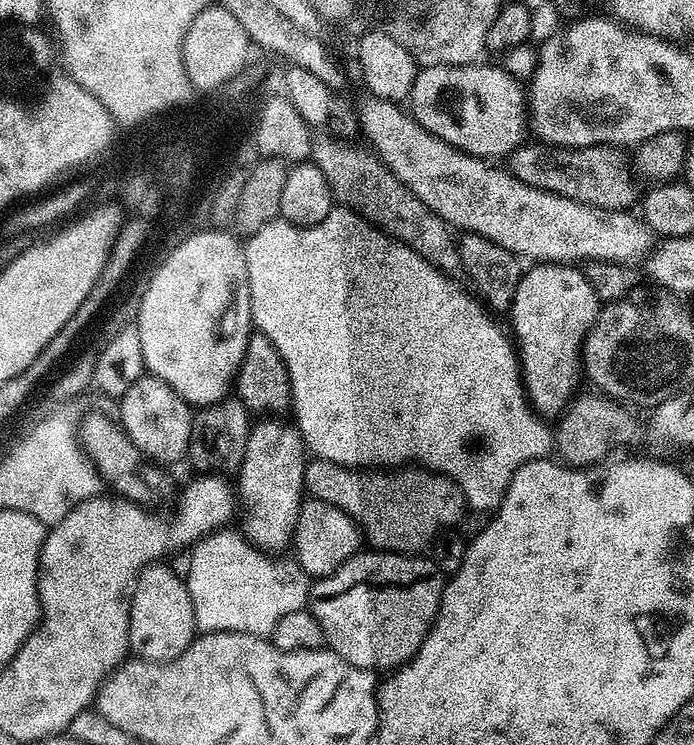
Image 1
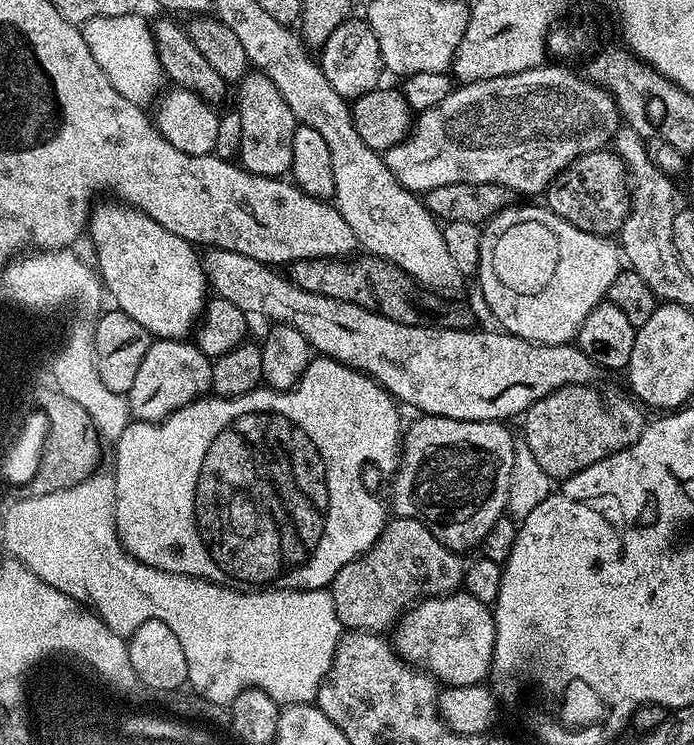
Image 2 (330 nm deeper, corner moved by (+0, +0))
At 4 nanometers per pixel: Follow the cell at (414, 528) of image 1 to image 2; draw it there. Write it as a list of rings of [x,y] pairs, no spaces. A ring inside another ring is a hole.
[[[423,414],[417,415],[415,418],[417,420],[409,428],[407,425],[402,432],[402,455],[394,472],[396,481],[392,484],[392,504],[396,507],[395,515],[409,516],[415,520],[421,520],[434,534],[434,538],[438,538],[438,542],[442,542],[451,552],[464,554],[467,548],[479,549],[480,543],[484,541],[486,533],[490,530],[490,526],[494,526],[494,522],[498,522],[498,518],[505,515],[510,486],[512,485],[512,475],[514,474],[517,441],[512,440],[512,432],[508,429],[509,425],[499,420],[455,420],[454,418]]]

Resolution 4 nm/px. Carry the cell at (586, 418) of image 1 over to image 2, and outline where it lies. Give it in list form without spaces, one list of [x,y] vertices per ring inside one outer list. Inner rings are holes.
[[[595,383],[567,384],[534,402],[523,413],[524,436],[522,442],[527,445],[530,454],[534,454],[534,462],[546,470],[553,481],[563,482],[574,474],[594,466],[594,462],[602,462],[602,458],[610,458],[610,454],[618,454],[626,450],[644,432],[646,417],[643,416],[641,405],[635,399],[623,396],[612,388],[596,388]]]

